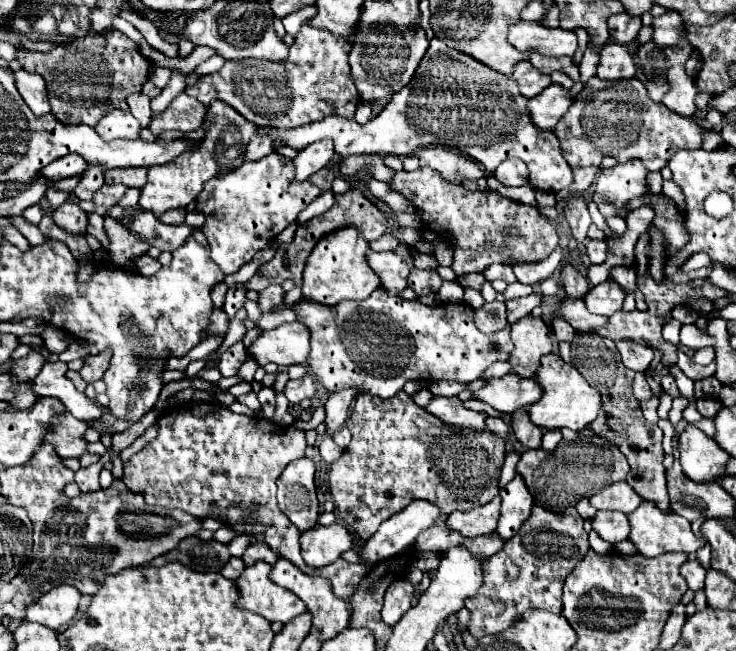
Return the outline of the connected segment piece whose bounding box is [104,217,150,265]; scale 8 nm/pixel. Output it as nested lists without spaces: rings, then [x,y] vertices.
[[[104,217],[104,231],[108,235],[108,255],[110,261],[114,261],[116,265],[124,265],[128,259],[138,257],[148,253],[150,245],[142,239],[138,239],[124,223],[120,223],[118,219],[112,217]]]

